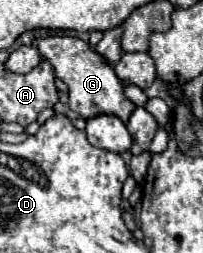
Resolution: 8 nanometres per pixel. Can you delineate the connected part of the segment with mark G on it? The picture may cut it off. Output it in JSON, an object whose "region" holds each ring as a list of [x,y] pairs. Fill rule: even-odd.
{"region":[[[53,35],[47,39],[37,39],[35,47],[43,55],[43,59],[51,61],[51,65],[55,67],[55,75],[67,85],[71,93],[69,107],[75,113],[79,113],[83,119],[93,119],[97,115],[115,115],[123,123],[129,121],[135,105],[125,97],[123,83],[113,73],[113,67],[109,63],[103,63],[103,59],[95,55],[95,51],[89,51],[89,43],[73,37]]]}

